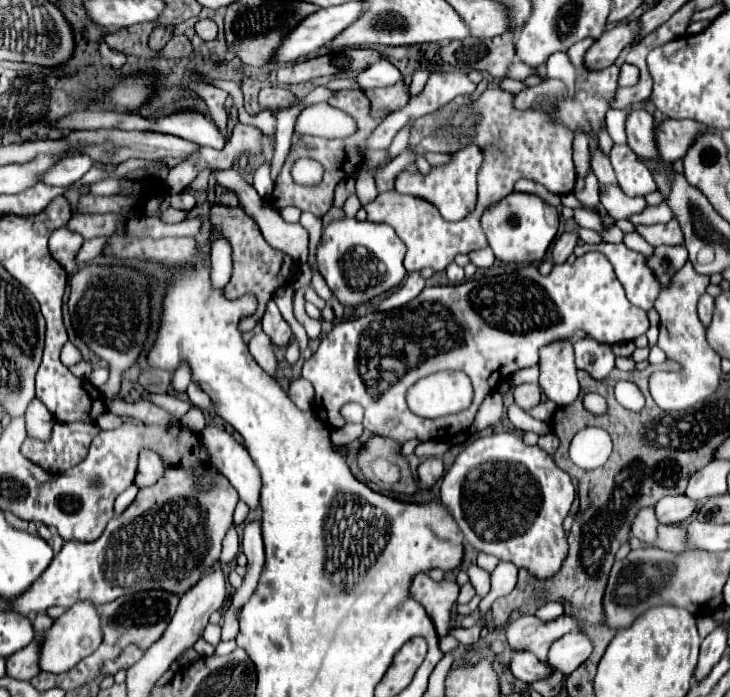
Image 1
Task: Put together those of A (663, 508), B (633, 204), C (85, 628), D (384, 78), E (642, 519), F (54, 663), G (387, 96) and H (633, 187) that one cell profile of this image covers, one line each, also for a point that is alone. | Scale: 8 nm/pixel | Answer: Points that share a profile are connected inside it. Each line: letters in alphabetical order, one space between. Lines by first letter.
A
B
C F
D
E
G
H

